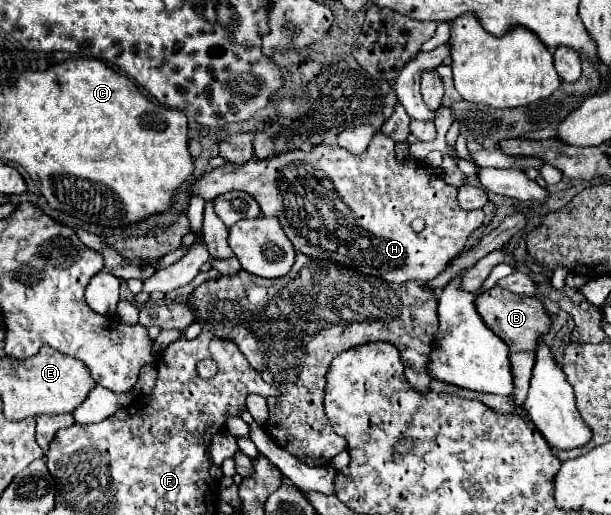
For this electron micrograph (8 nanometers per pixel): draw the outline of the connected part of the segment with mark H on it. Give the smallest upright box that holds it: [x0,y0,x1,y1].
[192,131,484,283]

